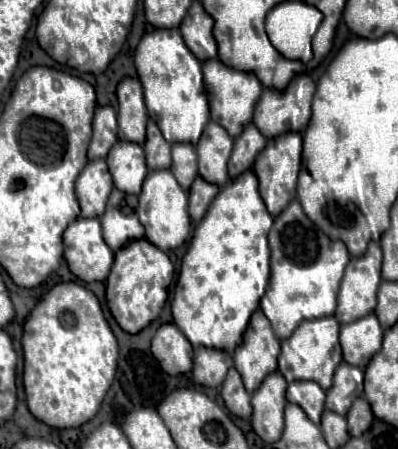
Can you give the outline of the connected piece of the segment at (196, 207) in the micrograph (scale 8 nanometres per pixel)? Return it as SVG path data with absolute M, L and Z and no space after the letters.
M197 176L197 180L191 184L191 188L189 188L189 216L195 222L199 222L205 216L209 204L217 196L217 192L219 192L219 186L201 180L201 176Z

